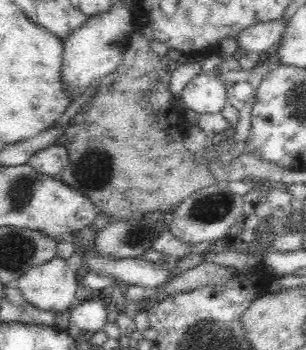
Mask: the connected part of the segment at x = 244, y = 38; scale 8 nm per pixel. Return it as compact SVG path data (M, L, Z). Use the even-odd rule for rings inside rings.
M276 19L259 22L244 28L238 32L235 42L235 50L242 50L242 54L249 52L269 52L275 49L277 42L282 38L286 28L286 21Z

